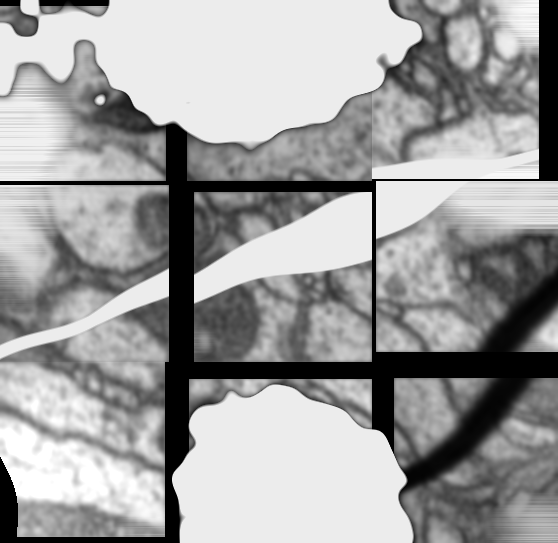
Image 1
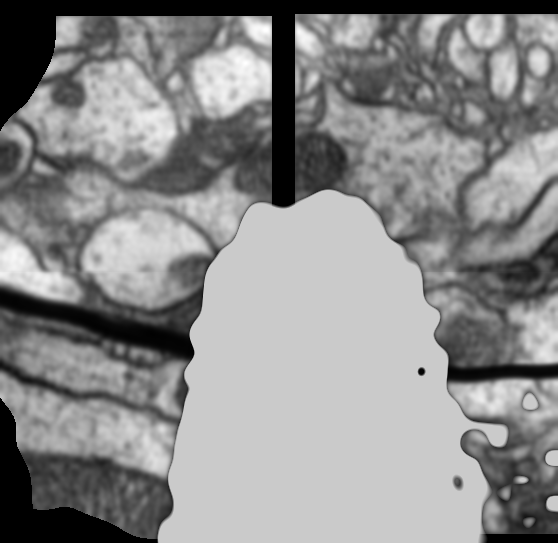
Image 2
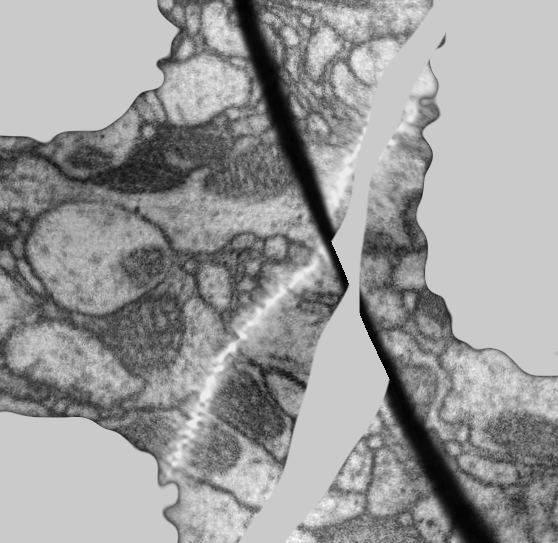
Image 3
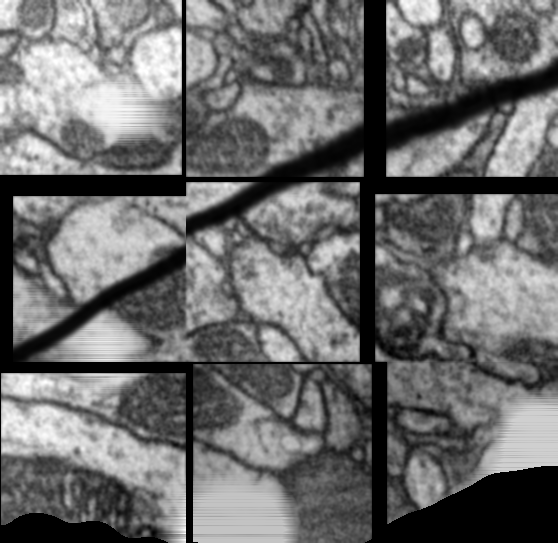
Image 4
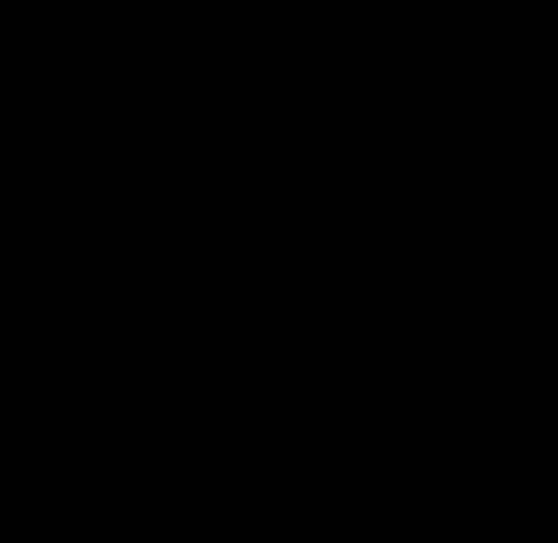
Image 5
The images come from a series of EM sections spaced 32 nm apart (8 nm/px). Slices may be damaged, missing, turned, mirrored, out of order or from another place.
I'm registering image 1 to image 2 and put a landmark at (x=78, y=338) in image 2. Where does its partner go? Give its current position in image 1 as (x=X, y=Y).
(x=50, y=364)

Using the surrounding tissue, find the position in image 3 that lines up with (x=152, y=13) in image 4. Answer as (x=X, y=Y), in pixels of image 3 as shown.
(x=183, y=45)

